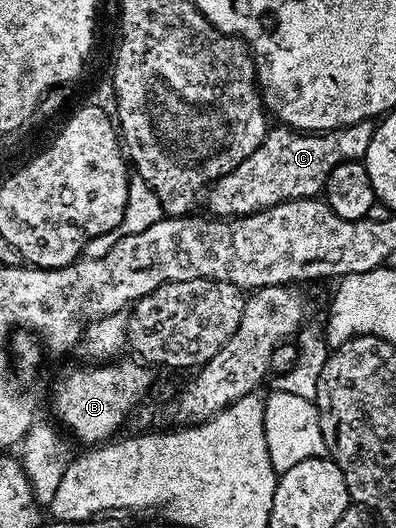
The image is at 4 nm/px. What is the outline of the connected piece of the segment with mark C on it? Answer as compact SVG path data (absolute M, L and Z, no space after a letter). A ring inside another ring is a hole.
M369 120L359 122L358 124L350 124L343 126L337 130L322 130L319 132L301 132L299 130L290 130L287 126L280 124L275 128L269 129L268 135L262 140L262 144L258 144L258 148L254 148L254 152L246 160L242 160L242 164L238 164L238 168L234 168L234 172L230 172L226 176L219 178L218 181L212 183L206 194L206 202L208 198L207 213L213 218L245 218L248 214L256 214L260 210L269 210L271 206L276 206L279 202L293 202L296 198L315 198L323 191L326 180L330 176L330 172L334 172L334 168L343 162L359 162L366 156L366 148L370 148L370 140L374 140L374 132L377 123Z

